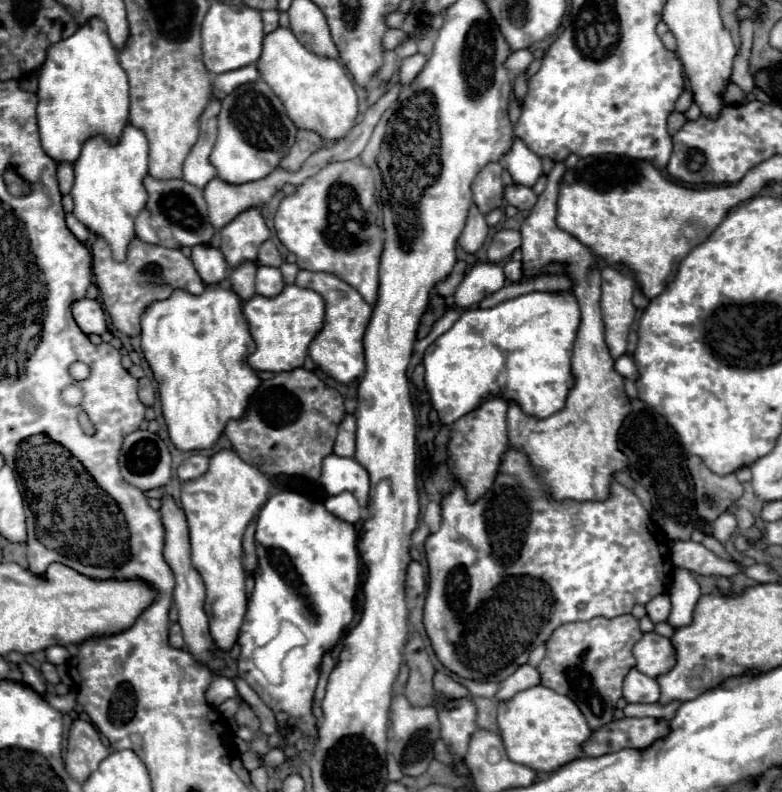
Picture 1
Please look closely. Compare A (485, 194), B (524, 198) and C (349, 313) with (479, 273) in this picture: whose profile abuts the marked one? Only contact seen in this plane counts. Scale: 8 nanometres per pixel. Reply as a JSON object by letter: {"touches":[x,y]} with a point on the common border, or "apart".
{"A":"apart","B":"apart","C":"apart"}

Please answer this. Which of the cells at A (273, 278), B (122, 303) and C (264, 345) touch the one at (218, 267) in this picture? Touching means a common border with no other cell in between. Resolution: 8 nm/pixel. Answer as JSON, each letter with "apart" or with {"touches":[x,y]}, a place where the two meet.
{"A":"apart","B":{"touches":[197,271]},"C":"apart"}

